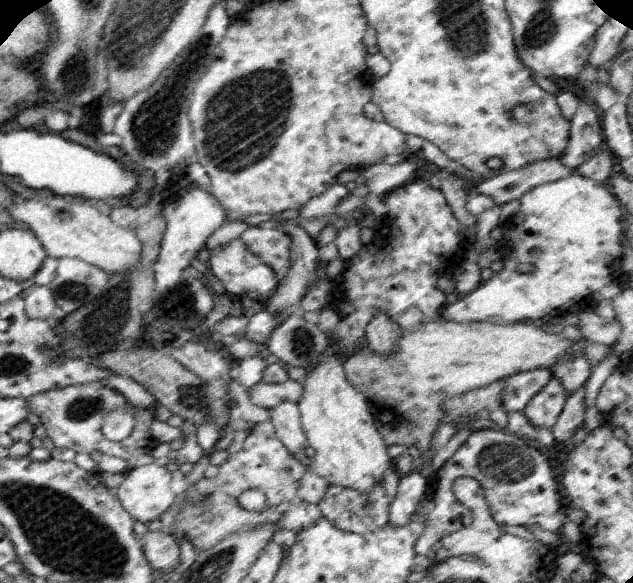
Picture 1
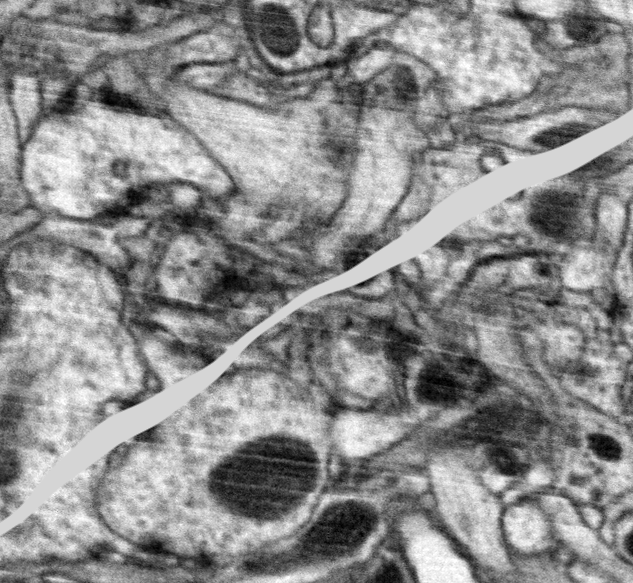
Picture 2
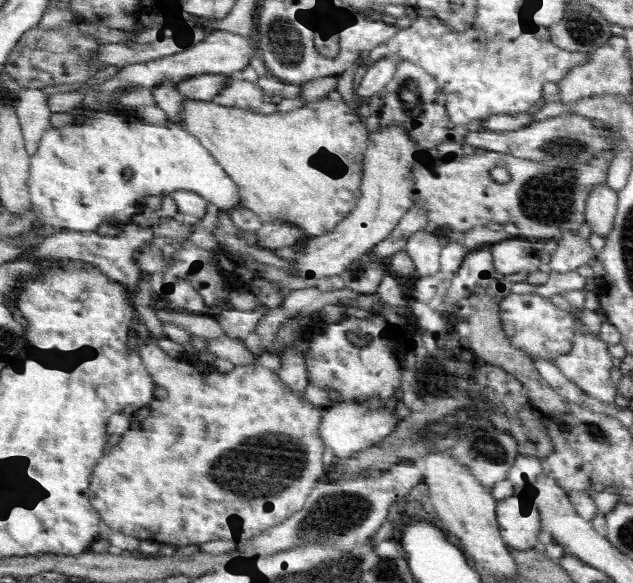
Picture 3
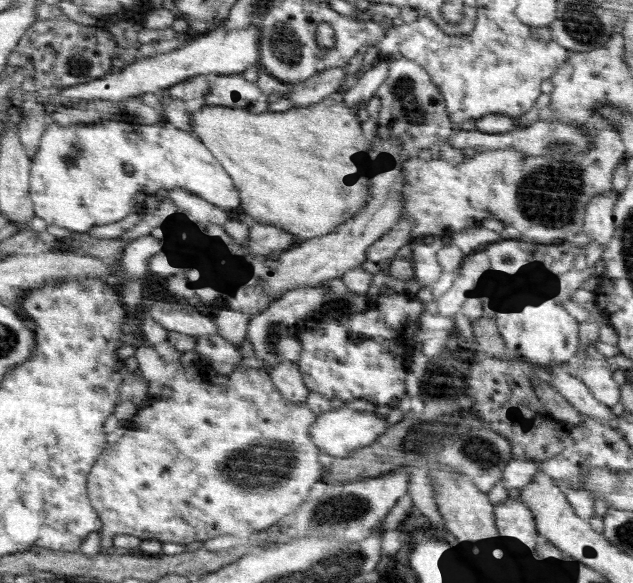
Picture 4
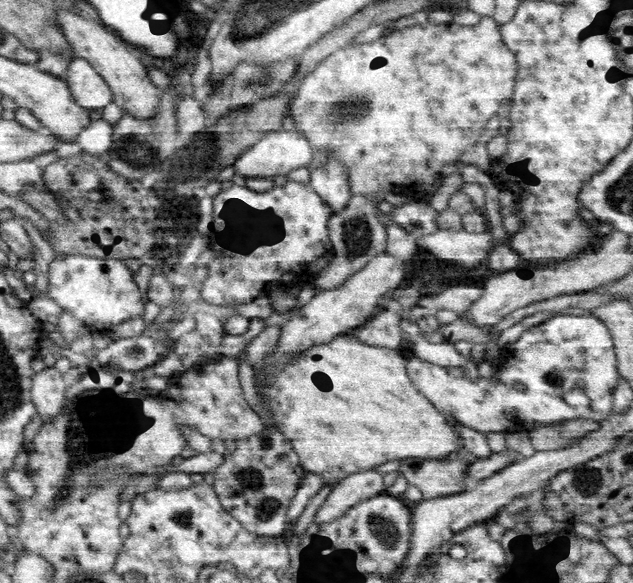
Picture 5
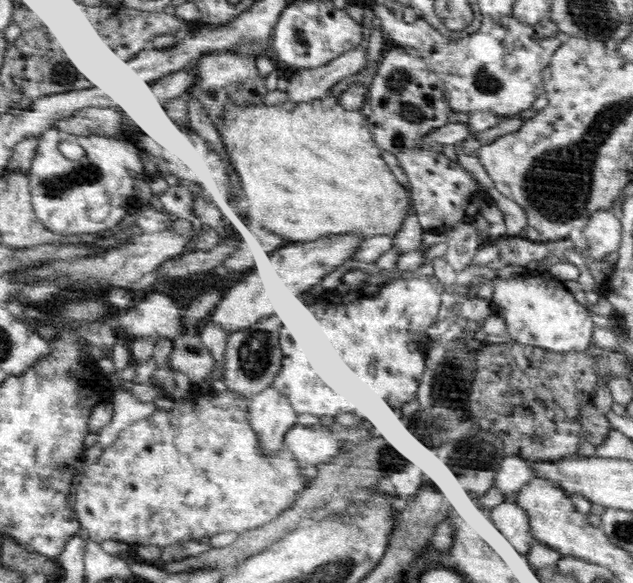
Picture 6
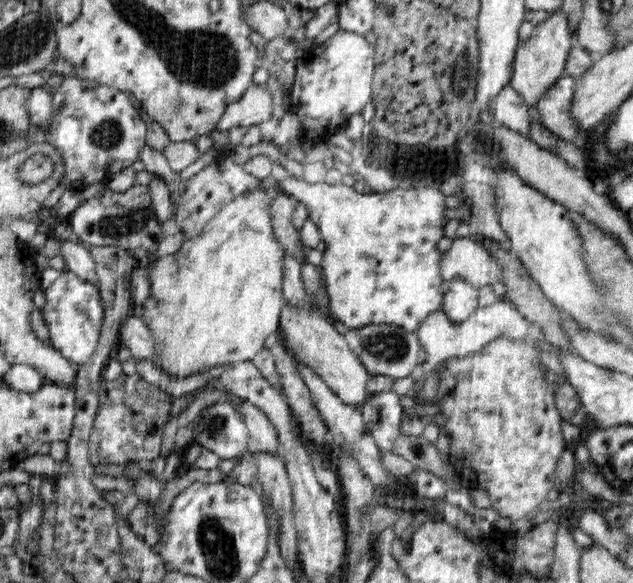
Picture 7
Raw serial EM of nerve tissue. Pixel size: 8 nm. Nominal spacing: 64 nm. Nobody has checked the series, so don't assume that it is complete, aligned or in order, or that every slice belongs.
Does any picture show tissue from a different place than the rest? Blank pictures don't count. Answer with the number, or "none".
none

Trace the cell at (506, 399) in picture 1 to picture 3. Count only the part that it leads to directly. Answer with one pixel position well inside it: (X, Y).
(204, 87)

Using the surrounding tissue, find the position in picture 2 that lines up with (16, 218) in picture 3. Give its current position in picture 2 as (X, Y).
(8, 206)

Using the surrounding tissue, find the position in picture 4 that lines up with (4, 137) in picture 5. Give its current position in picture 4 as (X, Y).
(603, 491)

